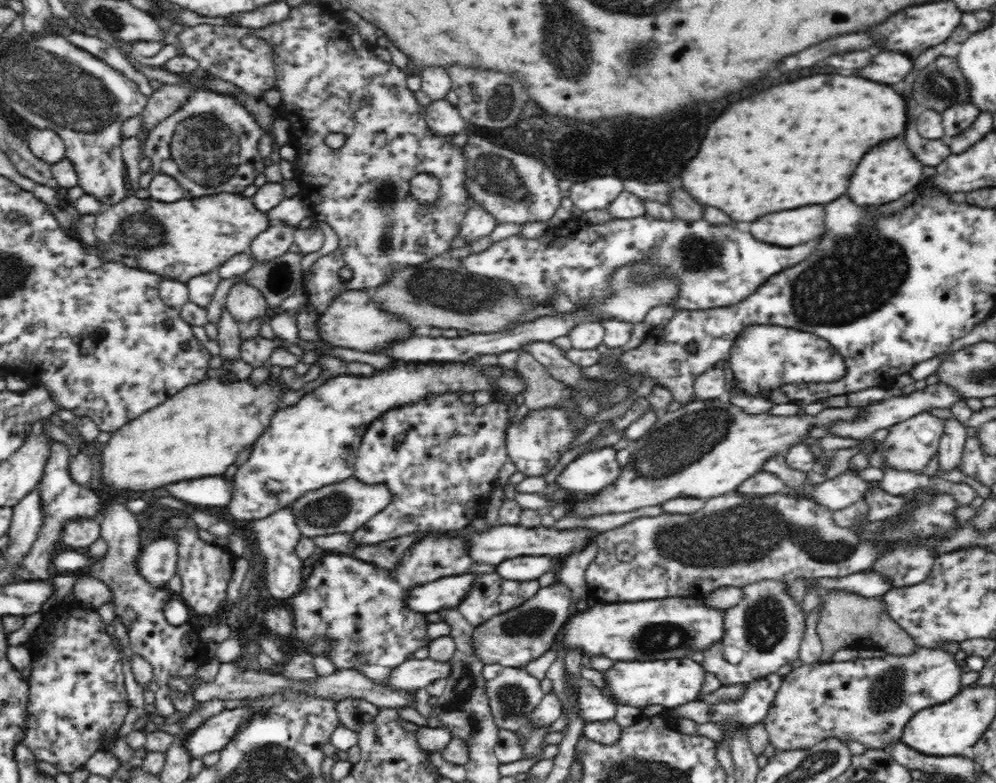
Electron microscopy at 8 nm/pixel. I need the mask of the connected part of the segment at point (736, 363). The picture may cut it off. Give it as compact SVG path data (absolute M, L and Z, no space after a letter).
M756 325L756 330L748 330L748 334L740 338L740 346L732 350L730 370L733 371L735 386L739 386L744 396L756 396L756 390L760 396L765 396L768 390L786 383L822 384L840 379L844 374L844 364L833 346L817 334L782 326Z

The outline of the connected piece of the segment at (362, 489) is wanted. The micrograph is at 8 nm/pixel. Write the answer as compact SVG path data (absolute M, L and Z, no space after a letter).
M356 477L323 486L297 498L291 505L291 513L302 537L326 536L339 532L353 532L372 515L382 510L392 500L391 490L384 483L365 484Z

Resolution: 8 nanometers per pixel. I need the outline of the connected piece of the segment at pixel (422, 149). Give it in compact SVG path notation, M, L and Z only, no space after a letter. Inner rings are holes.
M304 2L300 5L290 8L290 16L282 22L276 24L268 24L262 28L254 28L250 33L266 39L272 45L274 51L274 68L277 73L276 89L283 97L282 104L275 111L282 119L289 122L292 135L290 136L290 144L296 148L298 154L294 161L295 175L294 178L301 183L302 195L307 200L308 204L312 204L314 219L316 222L328 223L336 232L339 238L339 247L329 256L323 256L309 268L309 271L303 275L303 288L307 295L308 302L311 302L319 314L332 302L332 298L336 298L336 294L340 294L344 289L364 290L369 292L370 288L376 288L384 281L390 278L394 271L400 270L404 266L419 265L426 262L428 259L433 259L435 256L444 254L451 250L450 244L452 240L458 236L461 228L462 220L466 216L466 212L470 205L468 189L464 187L464 182L467 180L467 158L464 155L465 150L462 148L454 148L448 140L443 136L432 135L432 130L428 128L425 119L425 108L420 106L415 98L415 92L408 89L407 74L398 69L392 62L386 62L378 59L375 54L374 46L376 44L368 44L356 30L354 26L346 20L346 18L334 18L334 16L326 16L318 4L314 2ZM343 134L346 137L346 142L342 148L333 150L325 144L326 135ZM420 173L431 174L439 180L440 192L438 194L437 204L432 207L424 207L411 195L409 191L409 182ZM342 268L350 268L352 270L352 278L346 283L340 281L338 272Z

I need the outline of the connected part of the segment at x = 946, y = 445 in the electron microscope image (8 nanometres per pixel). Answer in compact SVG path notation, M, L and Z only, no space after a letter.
M954 416L943 420L943 425L944 432L940 436L937 450L939 466L944 471L958 470L964 442L969 434L968 428Z

